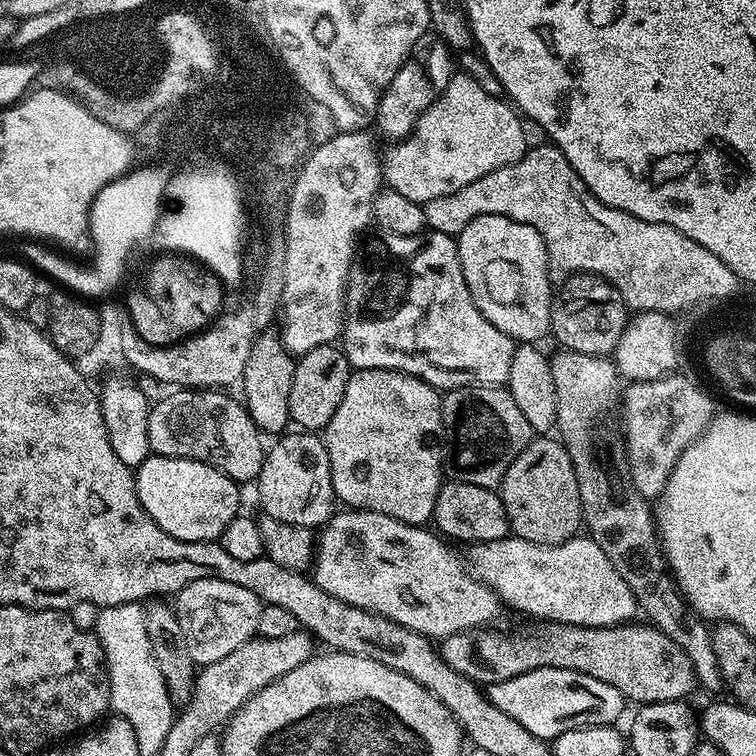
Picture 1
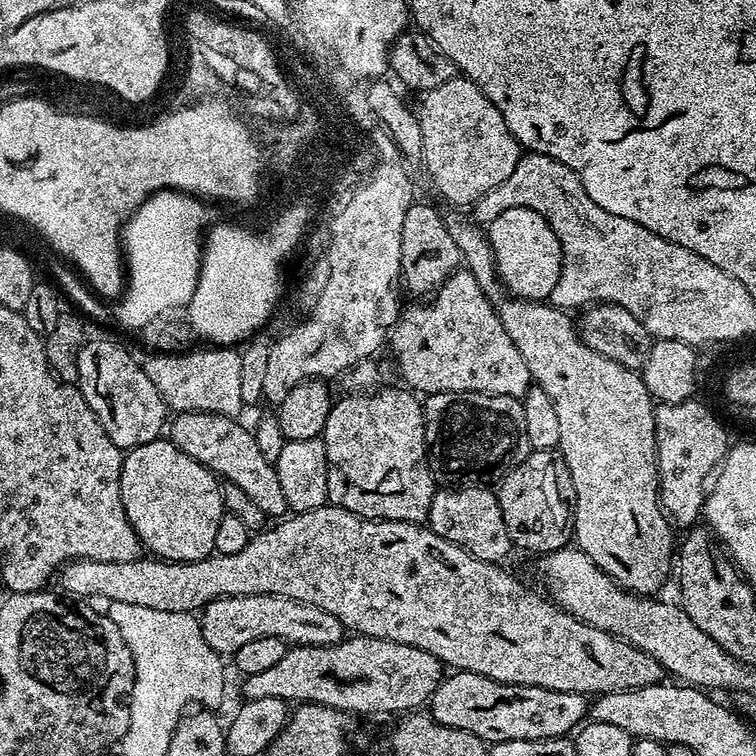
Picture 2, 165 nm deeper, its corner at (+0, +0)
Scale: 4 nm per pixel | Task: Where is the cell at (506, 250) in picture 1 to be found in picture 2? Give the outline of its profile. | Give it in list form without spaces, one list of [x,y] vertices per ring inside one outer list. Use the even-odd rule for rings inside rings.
[[[515,208],[506,210],[506,214],[498,214],[498,218],[487,225],[486,231],[492,246],[492,257],[496,259],[496,273],[509,292],[521,300],[547,301],[560,281],[564,262],[564,251],[560,249],[548,219],[529,208]]]

